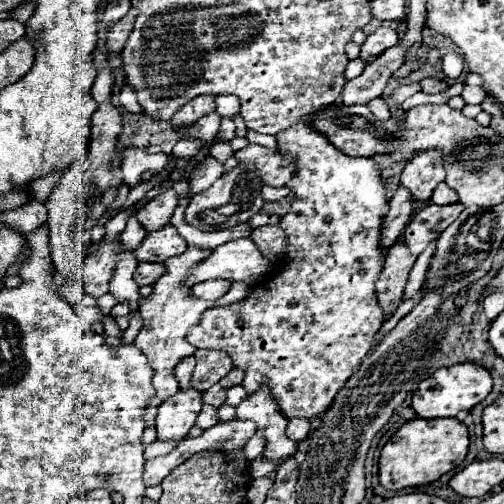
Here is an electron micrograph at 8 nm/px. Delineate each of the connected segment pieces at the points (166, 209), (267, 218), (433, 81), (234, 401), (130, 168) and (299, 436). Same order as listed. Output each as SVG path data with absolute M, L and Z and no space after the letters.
M168 188L166 192L162 192L160 196L148 200L140 212L138 212L138 222L144 226L144 230L158 230L162 226L168 224L172 212L178 206L178 194L174 188Z
M260 212L260 214L256 214L256 218L252 218L250 226L252 228L256 228L256 226L268 226L268 224L276 226L278 222L280 222L280 218L276 214L264 214L264 212Z
M424 78L424 80L420 80L420 86L422 86L422 92L426 92L426 94L438 94L438 92L446 90L446 84L438 78Z
M232 386L232 388L228 388L228 394L226 394L226 402L224 402L224 404L228 404L228 406L238 406L244 398L246 398L244 388Z
M130 150L125 152L121 162L121 170L124 180L130 188L141 182L141 175L147 170L154 170L156 174L162 174L166 170L170 156L164 152L148 154L144 150Z
M292 418L292 422L288 420L288 428L286 428L286 436L294 442L302 442L306 440L310 434L310 422L302 420L302 418Z

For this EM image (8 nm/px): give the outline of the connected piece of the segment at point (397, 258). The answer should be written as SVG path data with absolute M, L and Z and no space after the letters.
M404 236L398 238L398 244L394 244L388 250L388 258L384 262L384 268L380 272L380 278L376 280L376 292L378 292L378 304L384 312L384 320L390 318L390 314L398 308L404 296L404 286L408 282L408 274L416 262L416 256L412 256L404 246Z

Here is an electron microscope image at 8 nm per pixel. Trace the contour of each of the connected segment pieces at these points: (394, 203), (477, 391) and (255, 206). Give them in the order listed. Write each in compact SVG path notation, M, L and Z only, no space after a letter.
M398 186L396 194L388 200L388 204L390 204L390 210L382 224L382 236L384 236L386 248L396 242L396 238L400 236L404 226L410 222L412 194L408 194L408 190L404 190L404 186Z
M474 362L454 364L448 368L440 368L438 374L422 380L418 390L412 396L412 408L420 418L450 418L456 416L460 410L470 410L478 402L482 402L492 390L492 376L484 366Z
M240 164L240 166L232 168L228 174L222 174L208 190L196 194L184 212L184 220L186 220L186 224L200 228L204 232L224 230L224 228L248 222L264 206L260 188L262 188L262 182L256 176L254 166Z

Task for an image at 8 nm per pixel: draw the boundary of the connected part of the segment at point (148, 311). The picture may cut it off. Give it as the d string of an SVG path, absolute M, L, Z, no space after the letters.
M188 246L188 250L180 256L174 256L170 260L164 262L166 266L166 274L156 280L154 284L154 292L150 294L150 298L144 298L138 306L140 310L140 316L142 316L142 328L140 332L136 334L134 338L134 346L148 358L152 370L154 370L154 376L152 376L152 386L154 386L154 396L152 396L152 402L148 402L148 406L144 408L144 420L146 420L146 426L152 426L154 424L154 418L156 418L156 406L160 402L164 402L168 396L176 394L178 390L178 382L176 378L172 376L172 370L174 366L192 356L194 354L194 346L188 344L186 340L186 334L188 330L200 320L200 314L208 308L212 308L214 304L212 302L206 302L206 300L196 300L190 296L190 288L188 286L182 286L180 282L186 278L188 270L198 264L200 260L204 260L206 256L210 254L210 250L204 250L204 248L194 248L194 246Z

